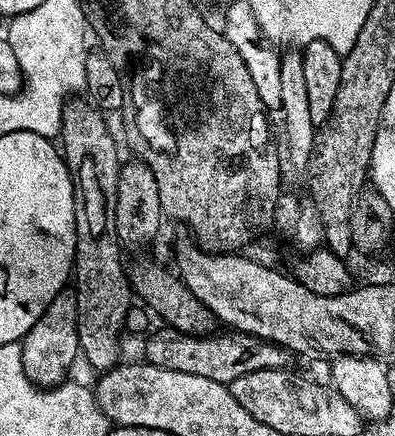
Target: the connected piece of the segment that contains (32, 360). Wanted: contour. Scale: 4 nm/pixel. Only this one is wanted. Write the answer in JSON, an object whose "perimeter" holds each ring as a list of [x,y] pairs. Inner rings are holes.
{"perimeter":[[[63,289],[59,295],[52,297],[48,309],[44,309],[44,313],[40,313],[40,321],[36,321],[36,325],[32,325],[32,329],[28,329],[26,336],[20,340],[21,347],[20,366],[24,369],[28,381],[32,381],[38,387],[47,388],[56,387],[67,378],[66,370],[74,362],[79,362],[80,359],[78,349],[78,298],[74,295],[73,290]]]}

